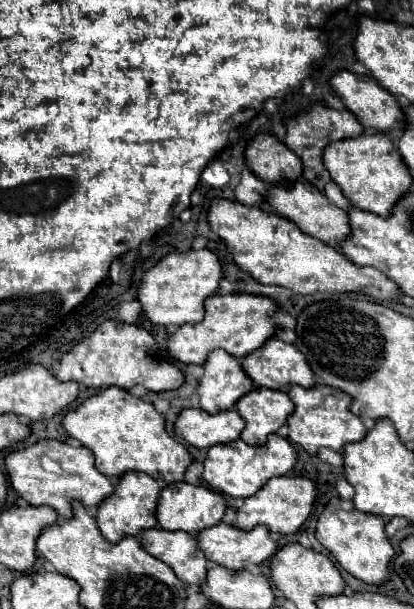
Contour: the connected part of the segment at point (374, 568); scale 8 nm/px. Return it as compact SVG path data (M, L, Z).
M331 499L317 523L317 541L331 551L339 565L349 571L353 577L369 583L383 585L391 579L389 565L395 557L395 549L385 535L385 521L377 515L365 515L353 507L351 501Z

